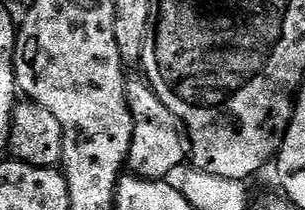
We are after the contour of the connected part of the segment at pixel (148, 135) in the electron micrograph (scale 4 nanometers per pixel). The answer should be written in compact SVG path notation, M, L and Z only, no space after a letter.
M130 76L126 79L126 99L134 121L128 170L131 175L139 178L166 180L169 179L172 168L187 161L188 135L182 121L164 105L160 96L156 96L150 83L138 78Z

